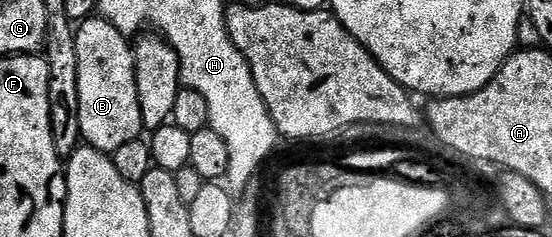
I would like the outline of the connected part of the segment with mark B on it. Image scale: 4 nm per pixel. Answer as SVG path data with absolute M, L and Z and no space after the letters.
M91 16L81 23L74 40L81 141L91 151L113 155L116 148L128 144L128 140L143 137L144 134L133 72L134 51L127 35L121 34L101 16Z

